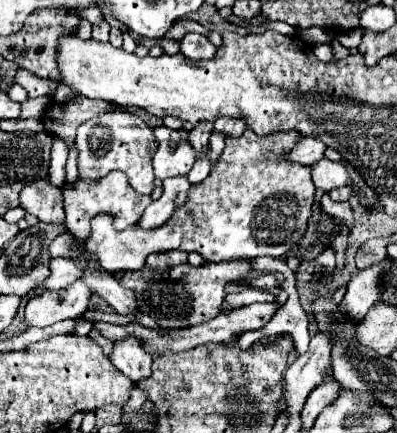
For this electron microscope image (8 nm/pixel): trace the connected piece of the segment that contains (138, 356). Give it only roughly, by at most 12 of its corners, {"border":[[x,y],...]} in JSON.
{"border":[[129,336],[113,342],[111,364],[133,384],[151,376],[151,356]]}

